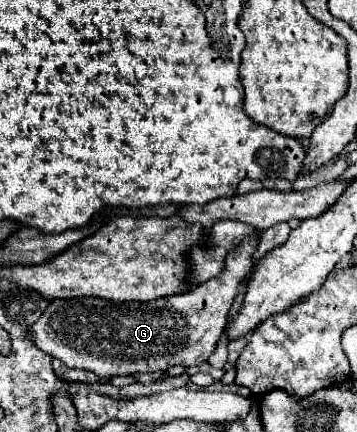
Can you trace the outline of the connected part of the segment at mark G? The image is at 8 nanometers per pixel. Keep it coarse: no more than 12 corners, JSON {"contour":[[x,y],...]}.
{"contour":[[257,237],[149,303],[55,299],[27,337],[97,377],[201,365]]}

